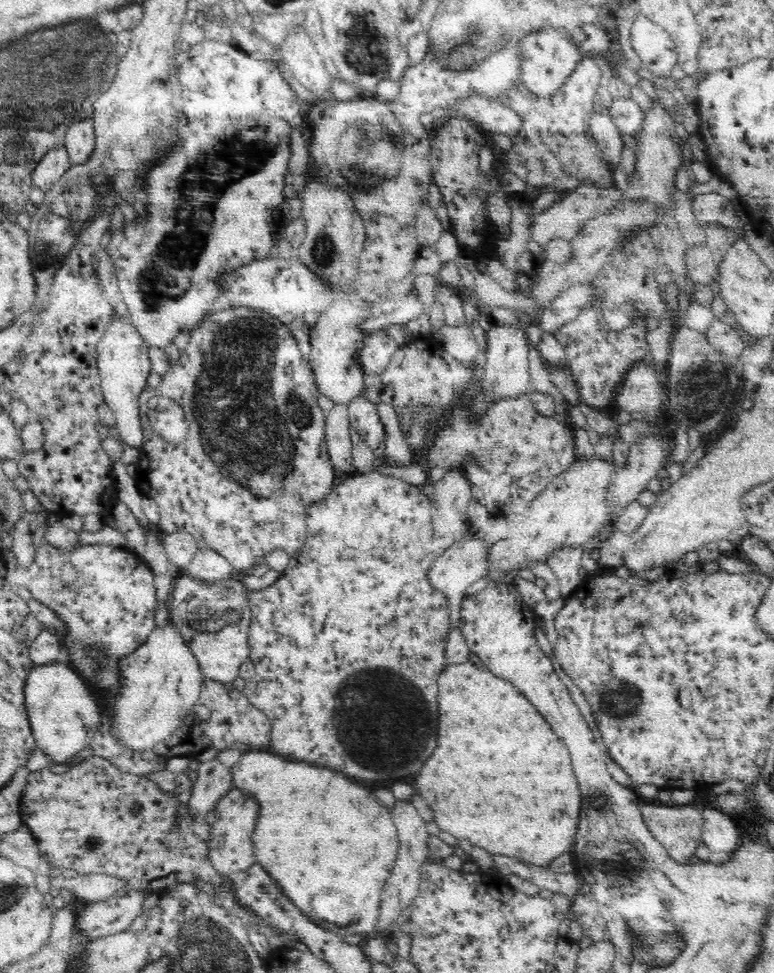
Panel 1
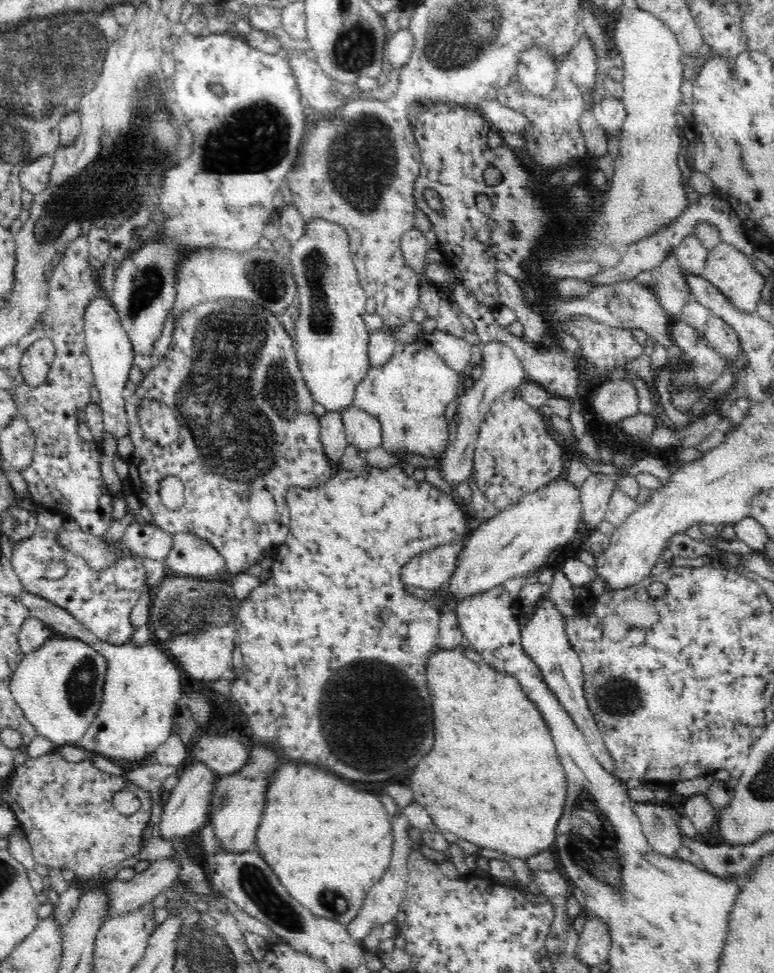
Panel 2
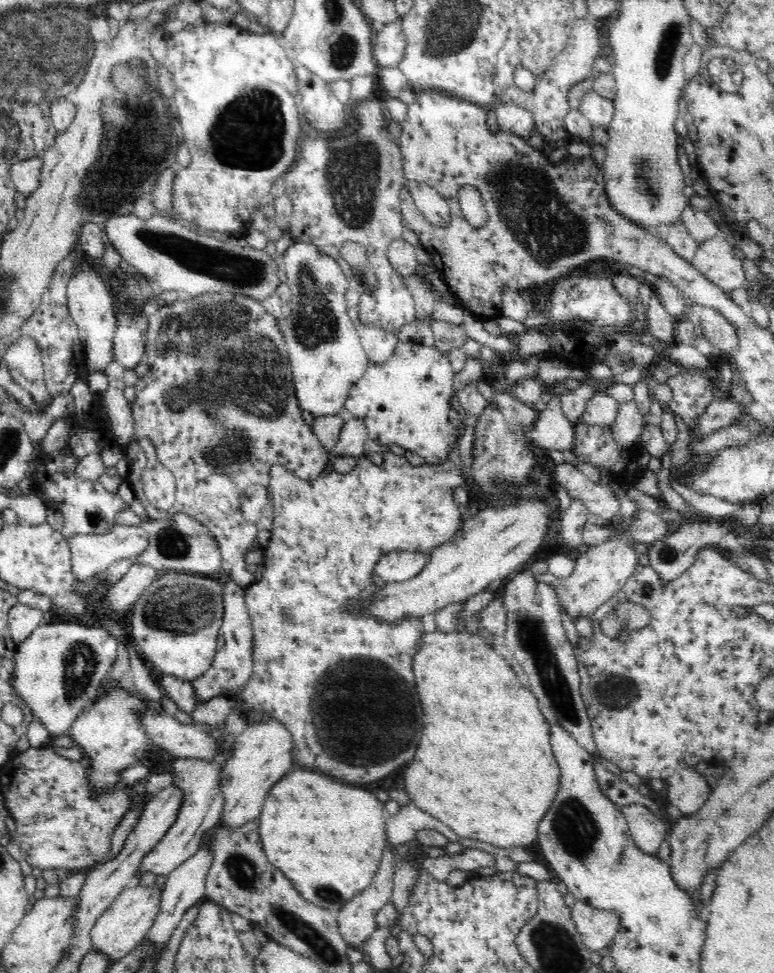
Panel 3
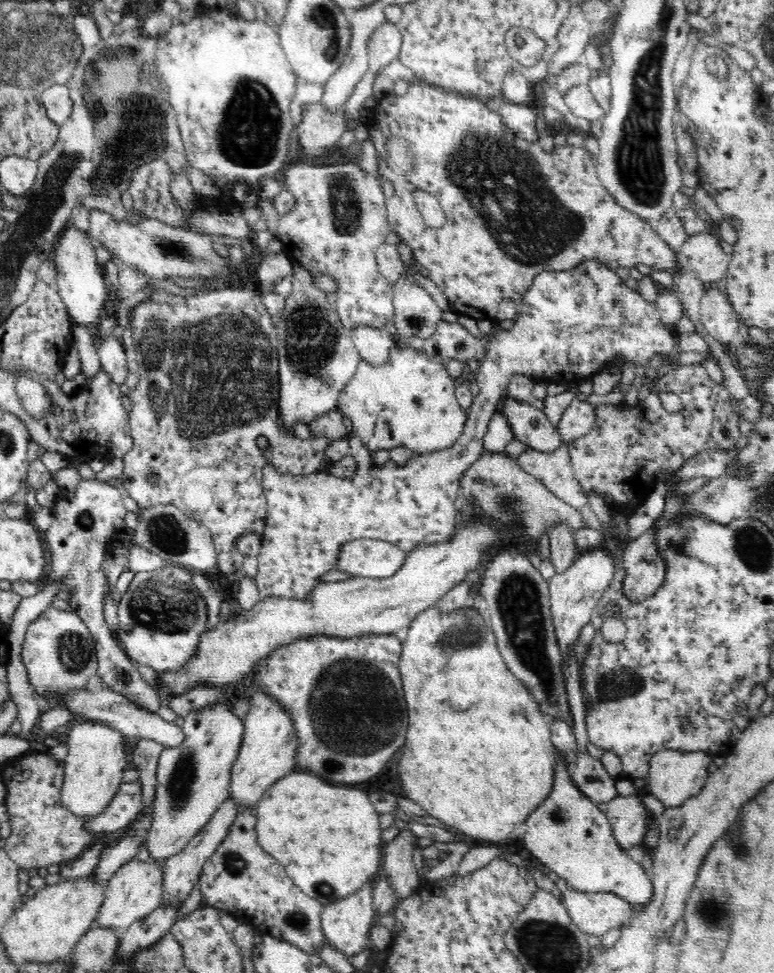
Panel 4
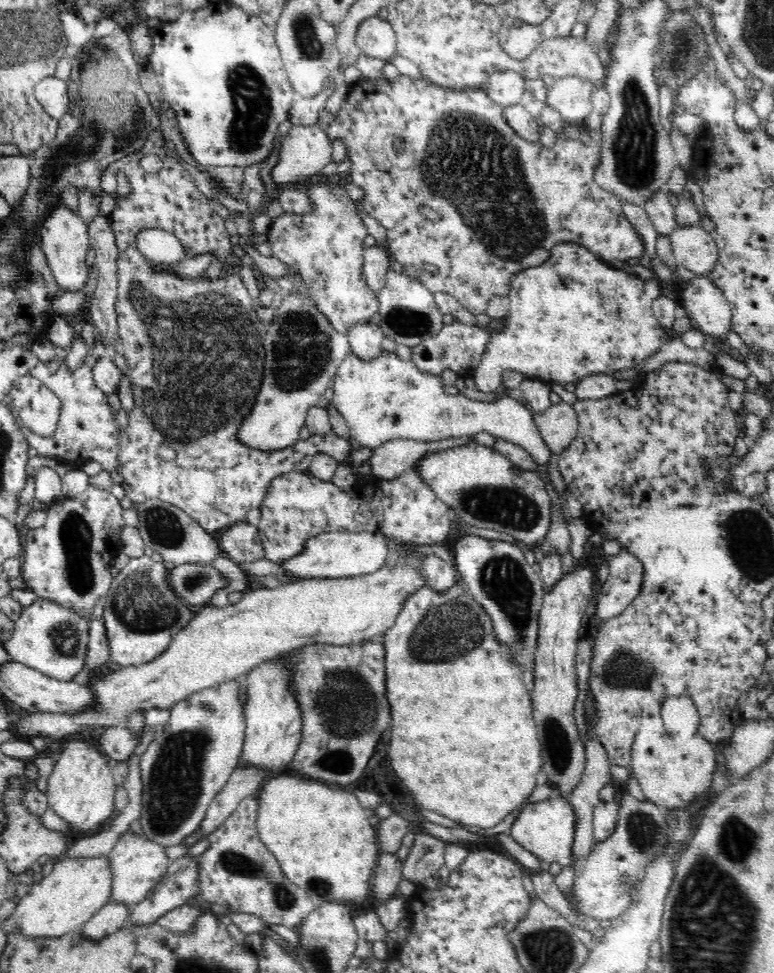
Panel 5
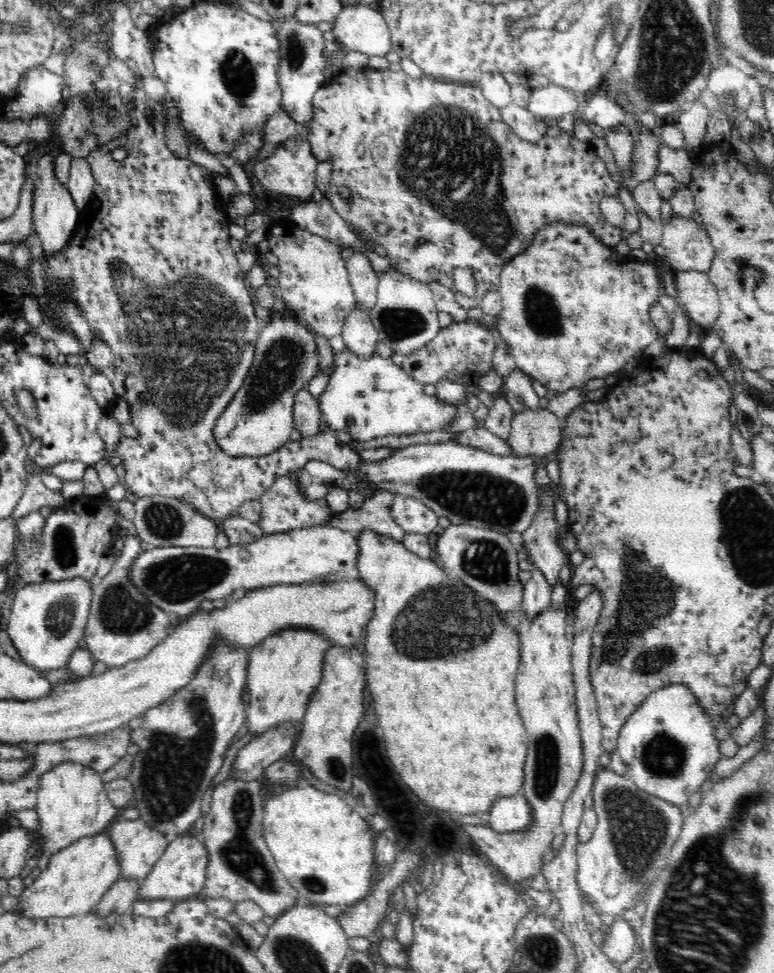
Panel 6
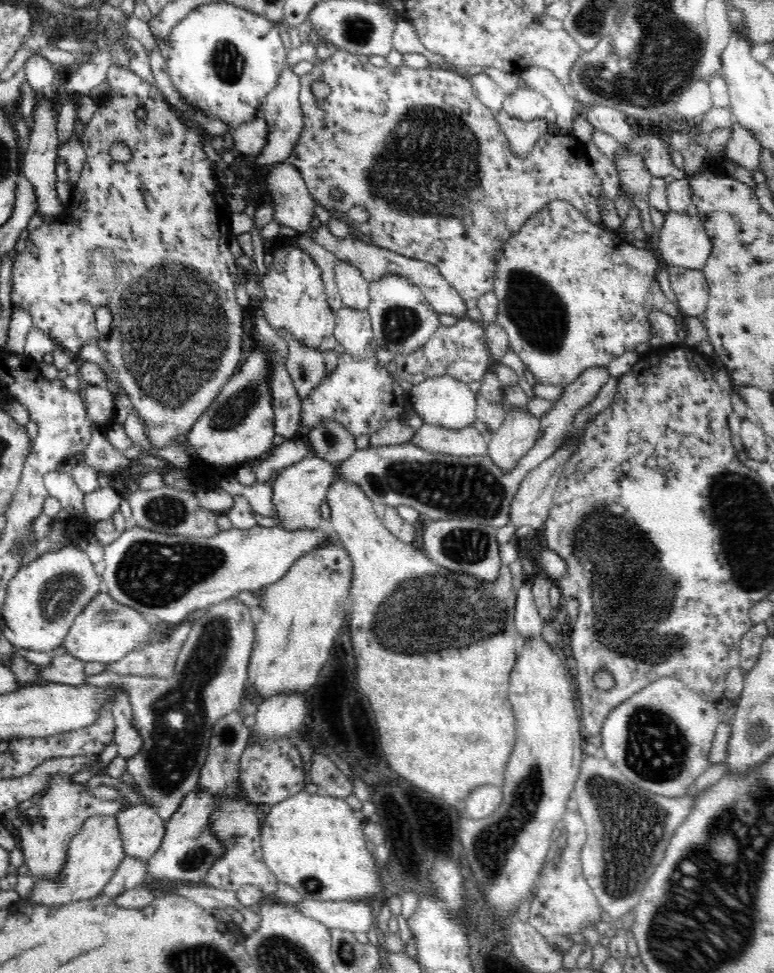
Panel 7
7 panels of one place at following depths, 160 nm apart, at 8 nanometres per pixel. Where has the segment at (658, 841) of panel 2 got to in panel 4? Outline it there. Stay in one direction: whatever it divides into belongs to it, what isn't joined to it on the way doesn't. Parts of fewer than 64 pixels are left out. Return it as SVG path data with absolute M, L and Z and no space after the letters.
M637 794L612 798L607 802L604 812L612 825L614 839L636 860L636 852L642 850L642 840L646 834L648 820L653 818L652 813L648 811Z

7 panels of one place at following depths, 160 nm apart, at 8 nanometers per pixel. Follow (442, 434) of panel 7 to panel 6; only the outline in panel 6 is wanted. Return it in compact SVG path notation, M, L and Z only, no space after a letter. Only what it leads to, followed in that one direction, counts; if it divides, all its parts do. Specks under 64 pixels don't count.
M480 425L475 429L456 432L456 438L452 441L462 445L472 446L490 454L500 456L512 455L510 443L492 434L484 425Z

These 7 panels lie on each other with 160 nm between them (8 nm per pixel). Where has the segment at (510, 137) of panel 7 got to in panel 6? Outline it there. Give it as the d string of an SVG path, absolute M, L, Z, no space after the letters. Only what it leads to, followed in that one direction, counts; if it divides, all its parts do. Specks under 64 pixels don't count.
M511 102L500 110L503 122L521 140L536 143L547 133L549 121L536 118L527 109Z

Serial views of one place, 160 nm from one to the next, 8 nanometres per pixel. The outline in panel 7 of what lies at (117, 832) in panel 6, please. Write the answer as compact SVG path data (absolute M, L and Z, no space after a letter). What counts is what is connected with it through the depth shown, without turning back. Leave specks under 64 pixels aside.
M141 803L128 806L115 816L125 856L150 860L160 848L165 834L165 820L153 806Z

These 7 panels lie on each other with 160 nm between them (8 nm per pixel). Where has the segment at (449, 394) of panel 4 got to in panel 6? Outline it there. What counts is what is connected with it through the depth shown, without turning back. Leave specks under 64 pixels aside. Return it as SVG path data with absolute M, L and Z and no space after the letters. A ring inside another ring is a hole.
M348 349L333 356L328 386L319 397L325 431L346 430L353 441L371 441L384 436L432 432L446 428L458 416L456 405L443 404L436 396L428 396L424 385L412 379L391 358L372 355L365 359ZM541 461L536 465L535 480L541 508L536 513L534 520L532 520L532 524L528 526L528 530L522 532L523 546L529 552L528 559L531 560L535 567L540 569L540 572L544 573L542 577L546 577L546 581L550 583L551 588L554 590L553 585L559 581L558 576L560 576L559 572L562 570L562 566L568 563L568 557L566 557L568 552L558 545L558 536L560 536L560 532L564 530L564 527L556 521L556 509L554 509L554 496L556 494L550 489L552 483L550 483L550 478L546 471L545 461Z

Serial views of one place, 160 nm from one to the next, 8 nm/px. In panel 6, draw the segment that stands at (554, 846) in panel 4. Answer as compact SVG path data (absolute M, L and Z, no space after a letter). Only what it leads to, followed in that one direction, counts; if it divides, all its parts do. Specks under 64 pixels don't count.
M521 794L494 802L489 826L495 832L522 832L532 824L532 807Z

